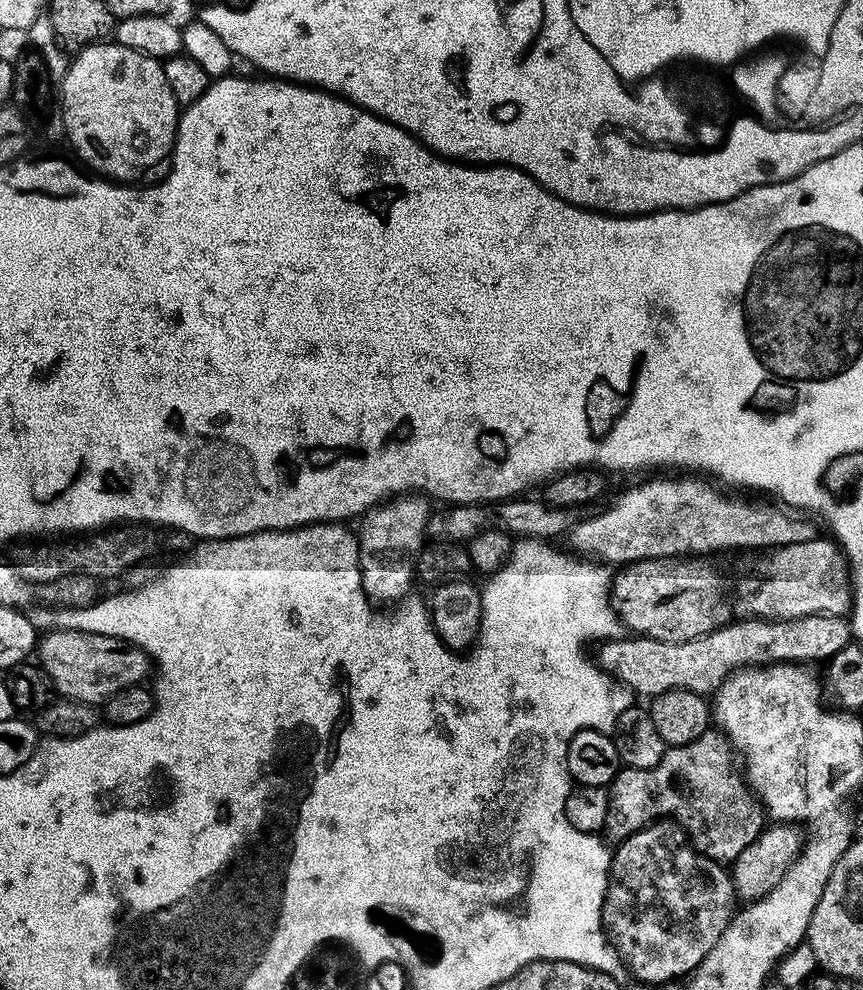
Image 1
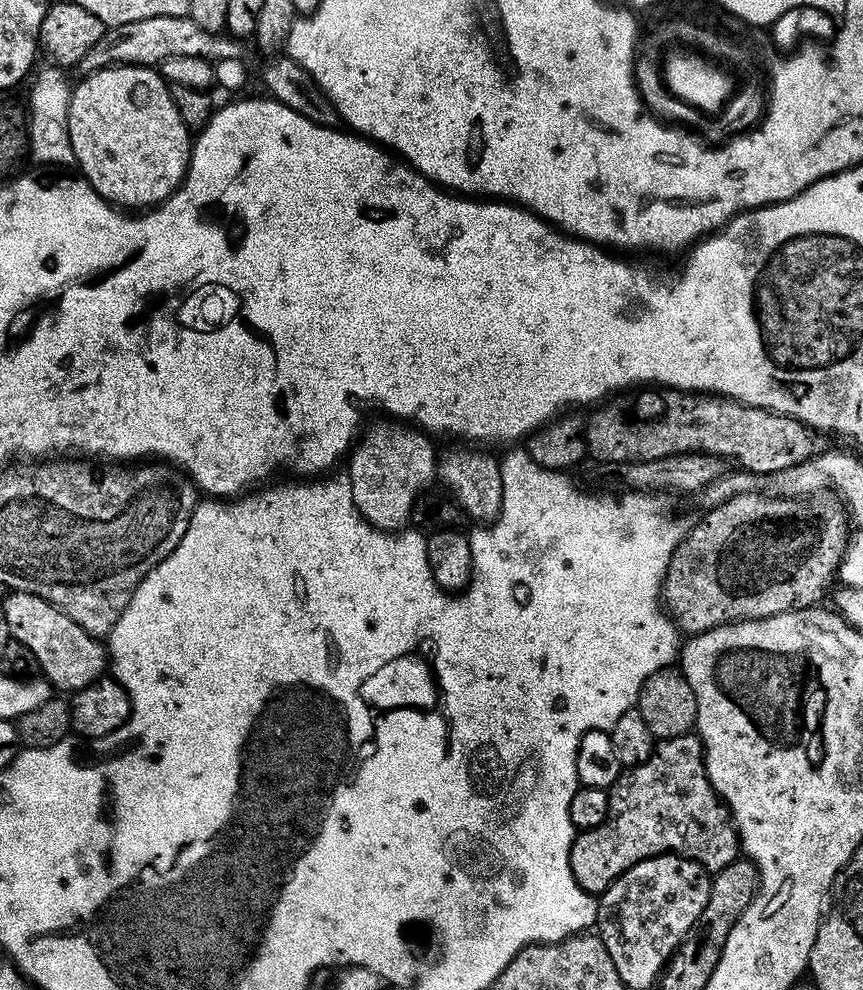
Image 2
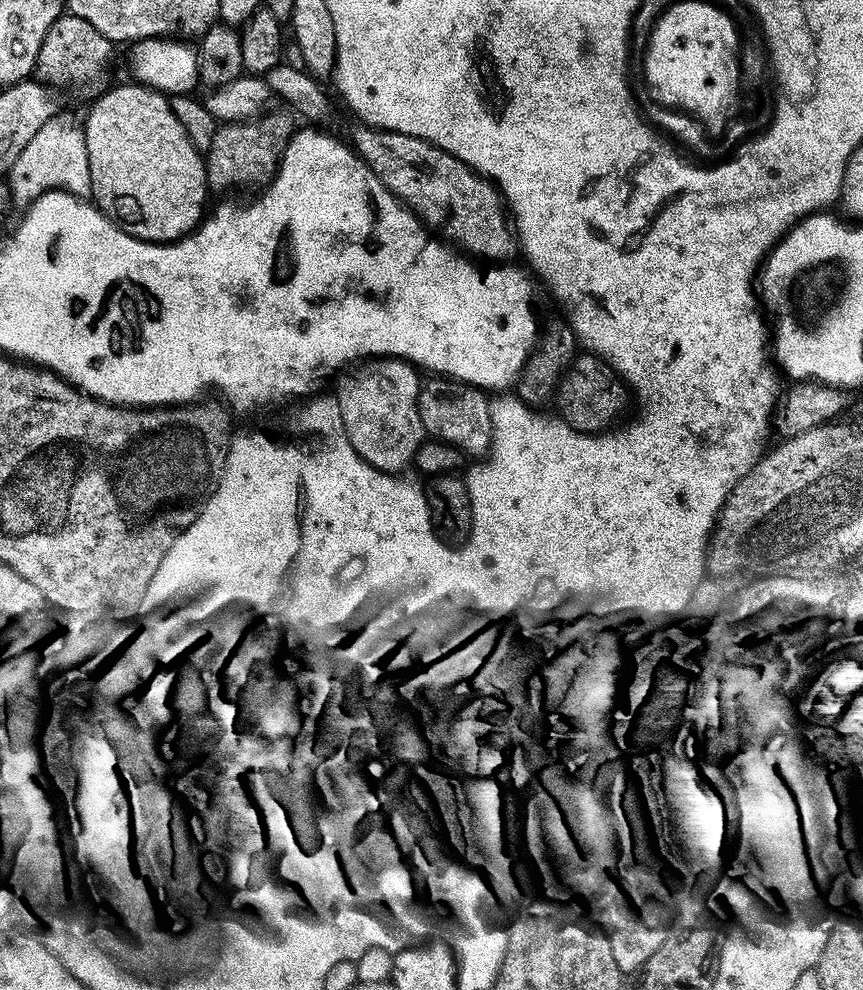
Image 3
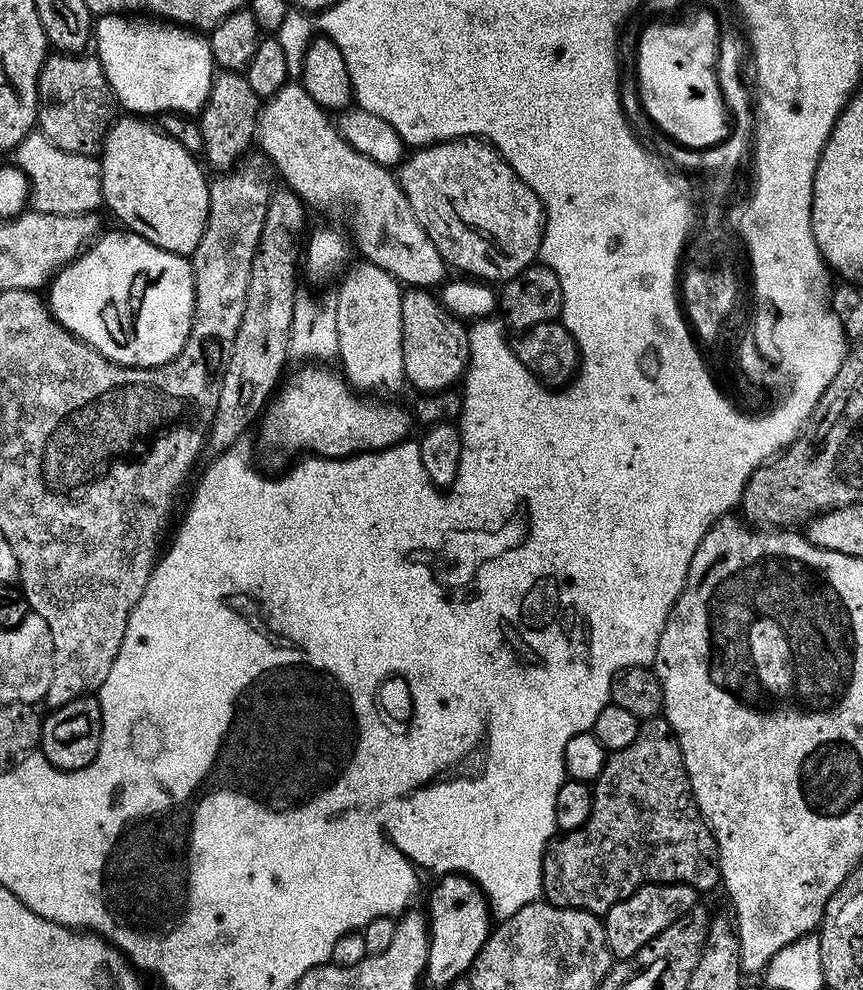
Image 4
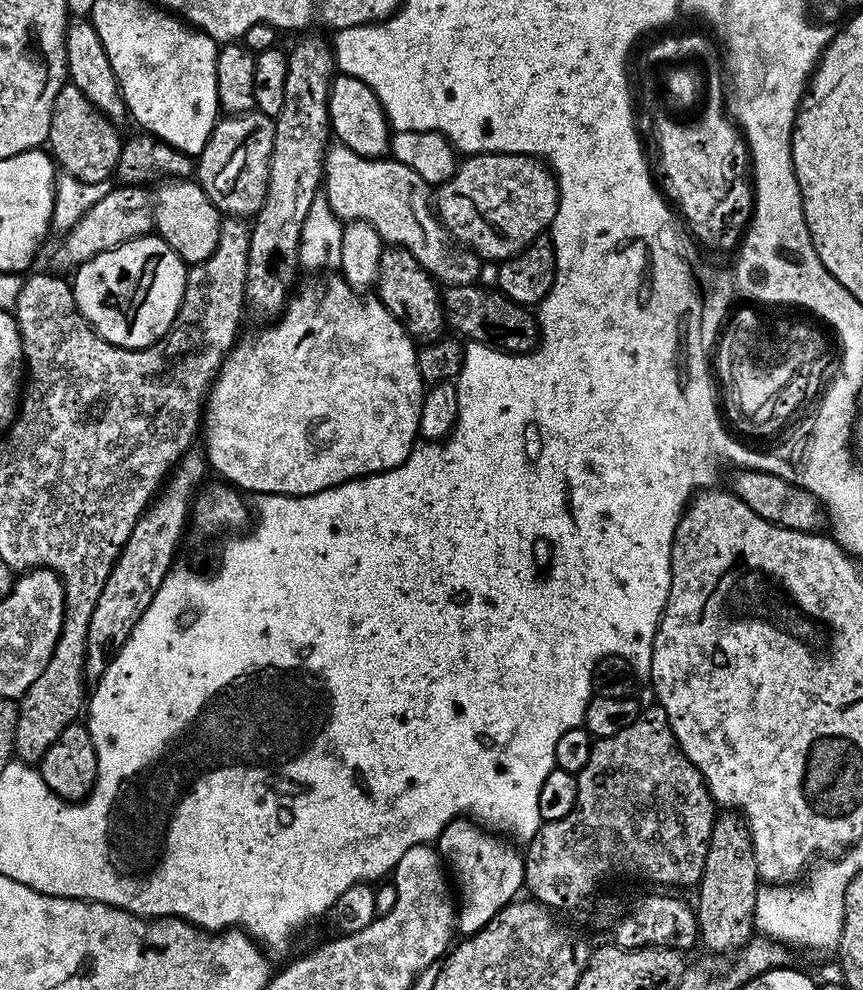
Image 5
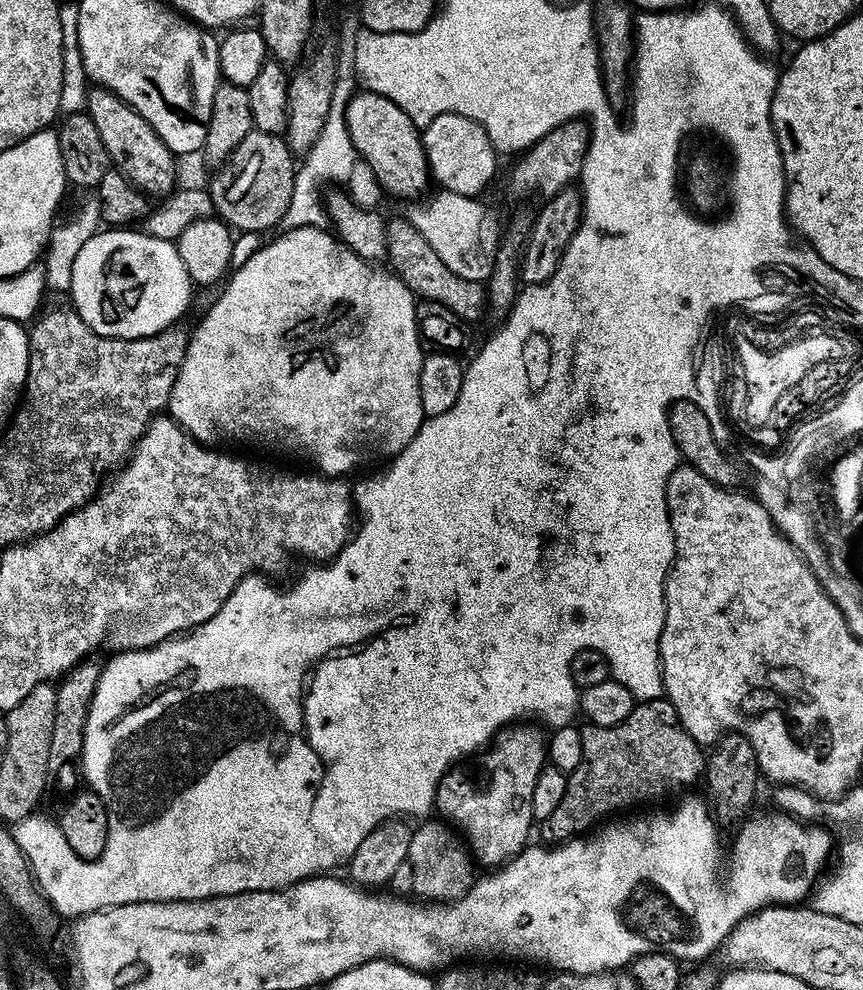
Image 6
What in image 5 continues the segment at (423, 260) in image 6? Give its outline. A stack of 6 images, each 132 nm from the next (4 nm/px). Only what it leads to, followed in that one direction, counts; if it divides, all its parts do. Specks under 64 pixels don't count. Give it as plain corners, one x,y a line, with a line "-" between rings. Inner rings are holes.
475,283
453,284
445,287
442,292
442,307
446,317
447,327
452,327
453,333
467,338
472,342
492,344
504,340
503,351
513,354
527,354
538,343
538,320
532,316
523,304
515,304
508,300
498,290
475,288

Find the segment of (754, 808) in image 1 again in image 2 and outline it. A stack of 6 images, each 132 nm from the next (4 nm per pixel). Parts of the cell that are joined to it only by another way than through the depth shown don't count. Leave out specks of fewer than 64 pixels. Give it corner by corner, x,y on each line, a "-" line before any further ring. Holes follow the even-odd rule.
695,734
661,741
653,747
650,758
633,768
624,768
608,793
608,813
596,828
580,832
570,850
570,870
583,892
604,892
623,872
651,856
672,852
696,860
709,874
721,872
738,859
740,838
732,823
732,814
720,795
712,789
704,769
704,748

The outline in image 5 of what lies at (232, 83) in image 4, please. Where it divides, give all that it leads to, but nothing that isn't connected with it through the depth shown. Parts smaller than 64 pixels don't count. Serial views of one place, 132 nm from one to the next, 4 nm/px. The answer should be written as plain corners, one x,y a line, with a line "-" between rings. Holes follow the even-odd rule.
258,111
237,112
225,115
217,119
215,128
212,129
206,146
200,151
194,164
194,176
200,188
210,198
214,207
219,208
221,213
230,215
232,218
244,218
240,216
255,217
257,210
262,206
266,198
266,186
270,174
270,158
274,146
274,130
276,121
271,116

